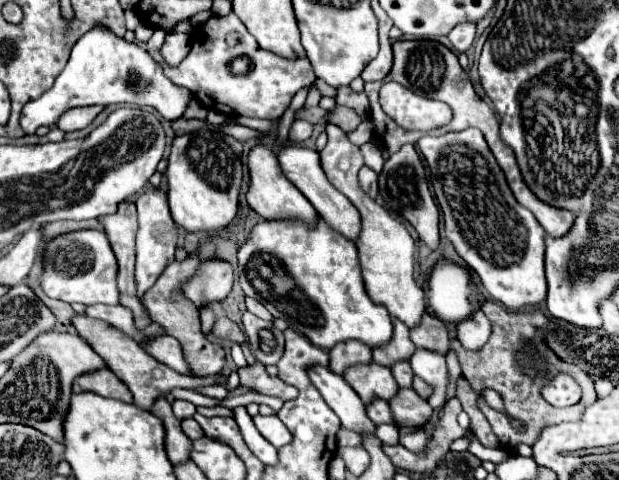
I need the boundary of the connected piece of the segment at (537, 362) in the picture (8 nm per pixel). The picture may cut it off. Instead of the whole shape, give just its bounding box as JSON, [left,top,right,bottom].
[452,301,596,449]

